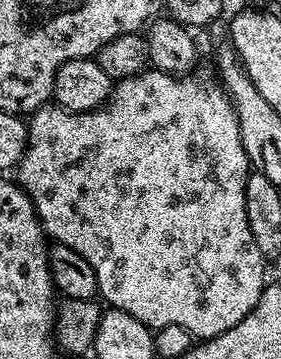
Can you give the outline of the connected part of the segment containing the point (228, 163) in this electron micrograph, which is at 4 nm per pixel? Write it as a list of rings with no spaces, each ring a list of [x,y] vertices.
[[[145,69],[132,79],[121,79],[112,88],[107,103],[93,111],[67,111],[64,107],[45,105],[32,112],[27,120],[28,148],[18,164],[18,182],[32,199],[40,224],[49,240],[72,247],[74,253],[86,257],[94,269],[99,298],[109,308],[130,313],[149,329],[166,325],[182,325],[197,340],[207,341],[216,335],[234,329],[254,305],[258,305],[264,292],[264,254],[254,245],[250,225],[246,221],[246,187],[250,174],[250,160],[242,145],[242,133],[238,131],[238,117],[227,93],[215,78],[203,79],[197,73],[183,77],[167,75],[164,71]]]

